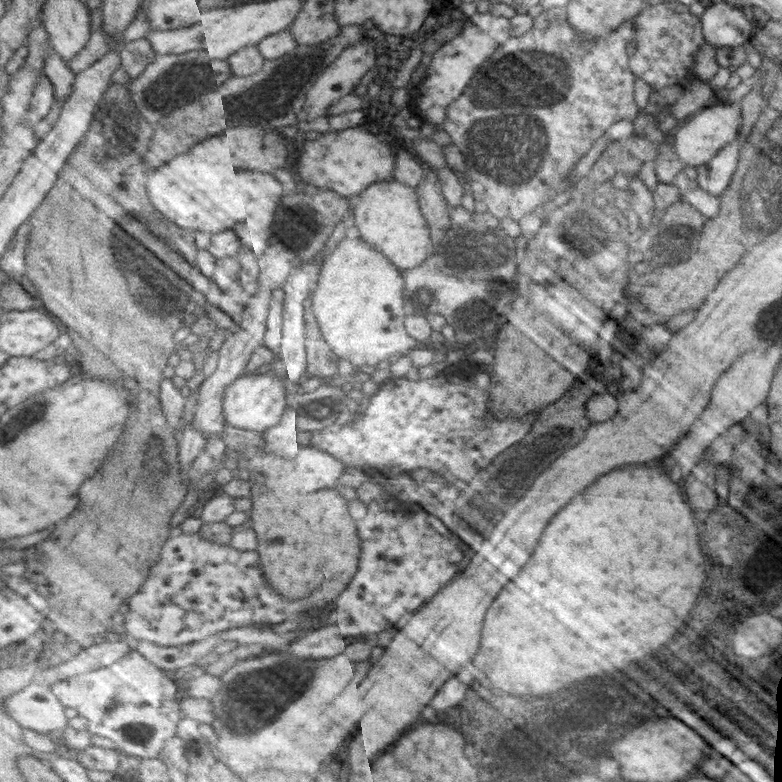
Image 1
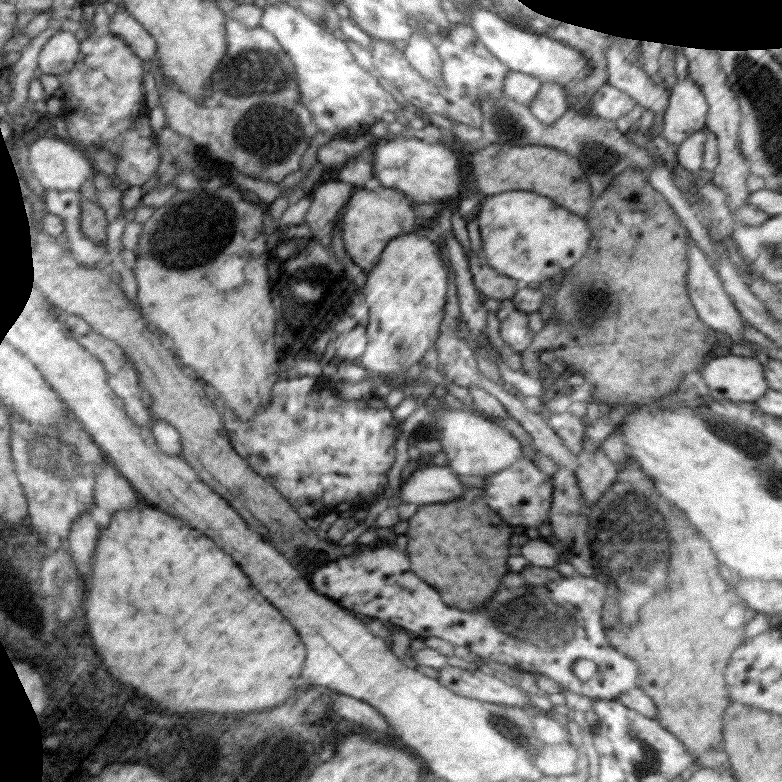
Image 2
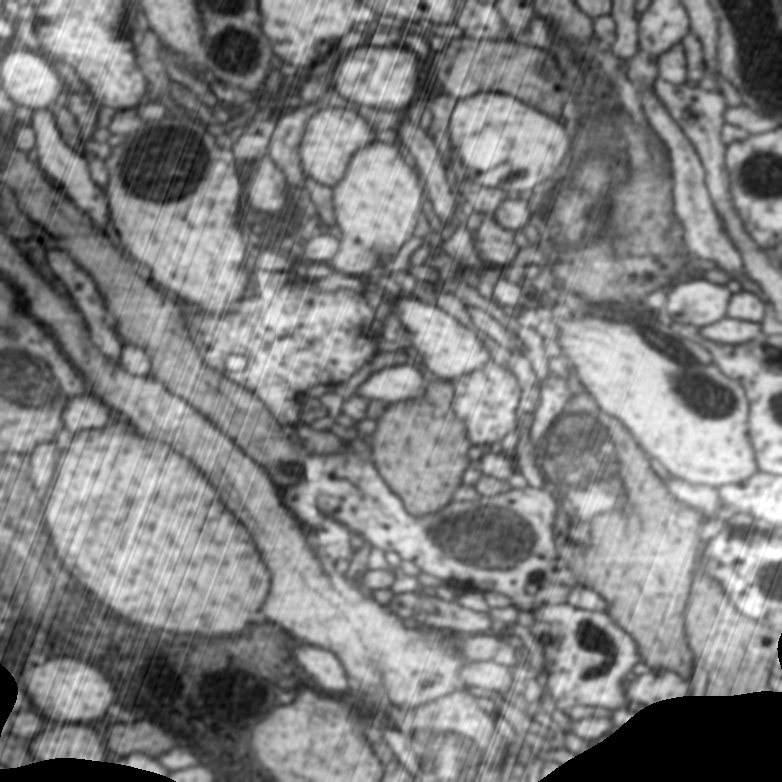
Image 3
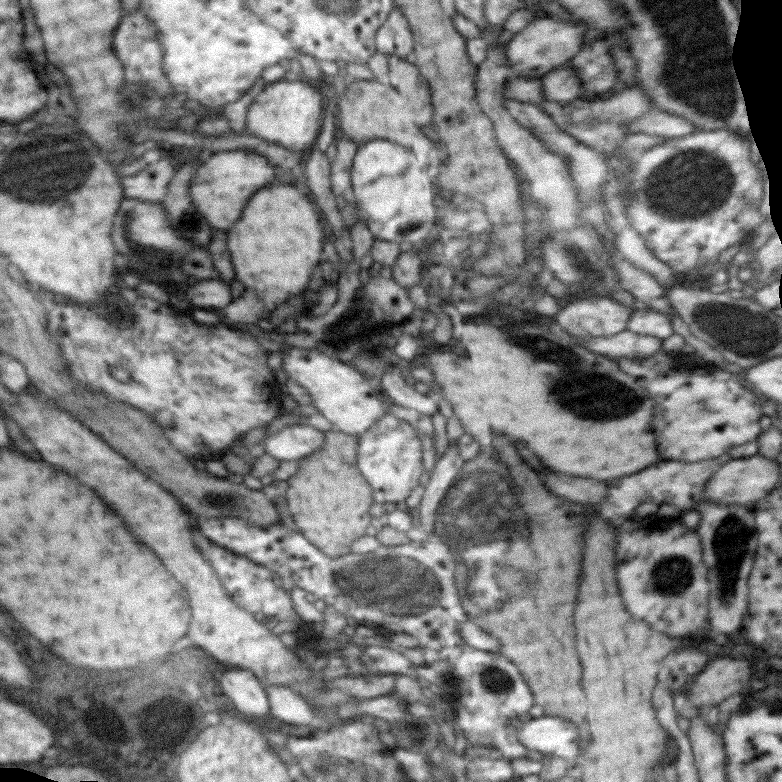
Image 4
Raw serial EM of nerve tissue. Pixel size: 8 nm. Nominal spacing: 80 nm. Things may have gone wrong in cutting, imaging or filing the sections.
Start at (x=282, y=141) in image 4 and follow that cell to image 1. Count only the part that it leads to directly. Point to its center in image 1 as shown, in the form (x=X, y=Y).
(x=345, y=162)

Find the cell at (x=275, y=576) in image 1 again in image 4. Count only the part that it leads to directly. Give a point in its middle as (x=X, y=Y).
(x=332, y=501)

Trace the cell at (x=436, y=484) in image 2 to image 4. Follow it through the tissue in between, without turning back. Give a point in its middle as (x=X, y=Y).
(x=296, y=443)

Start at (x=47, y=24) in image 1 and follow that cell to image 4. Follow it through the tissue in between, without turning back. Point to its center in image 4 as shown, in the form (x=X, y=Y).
(x=543, y=48)

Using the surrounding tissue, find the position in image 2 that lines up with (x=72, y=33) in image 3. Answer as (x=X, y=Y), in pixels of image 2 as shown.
(x=93, y=122)

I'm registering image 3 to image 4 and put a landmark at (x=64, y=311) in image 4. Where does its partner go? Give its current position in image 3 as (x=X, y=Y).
(x=192, y=309)

